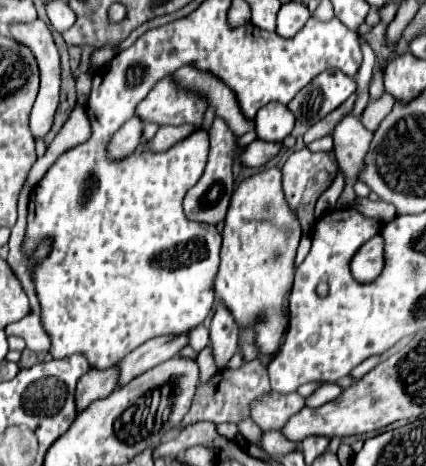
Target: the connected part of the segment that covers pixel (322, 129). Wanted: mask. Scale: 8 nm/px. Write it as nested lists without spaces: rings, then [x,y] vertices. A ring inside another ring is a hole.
[[[355,92],[353,96],[349,96],[349,100],[343,102],[337,110],[333,110],[327,118],[323,118],[323,120],[317,122],[315,126],[311,126],[311,128],[305,132],[305,144],[313,142],[313,140],[317,140],[317,138],[329,136],[329,134],[335,130],[335,126],[337,126],[337,124],[339,124],[339,122],[353,110],[355,102],[357,102],[357,92]]]

